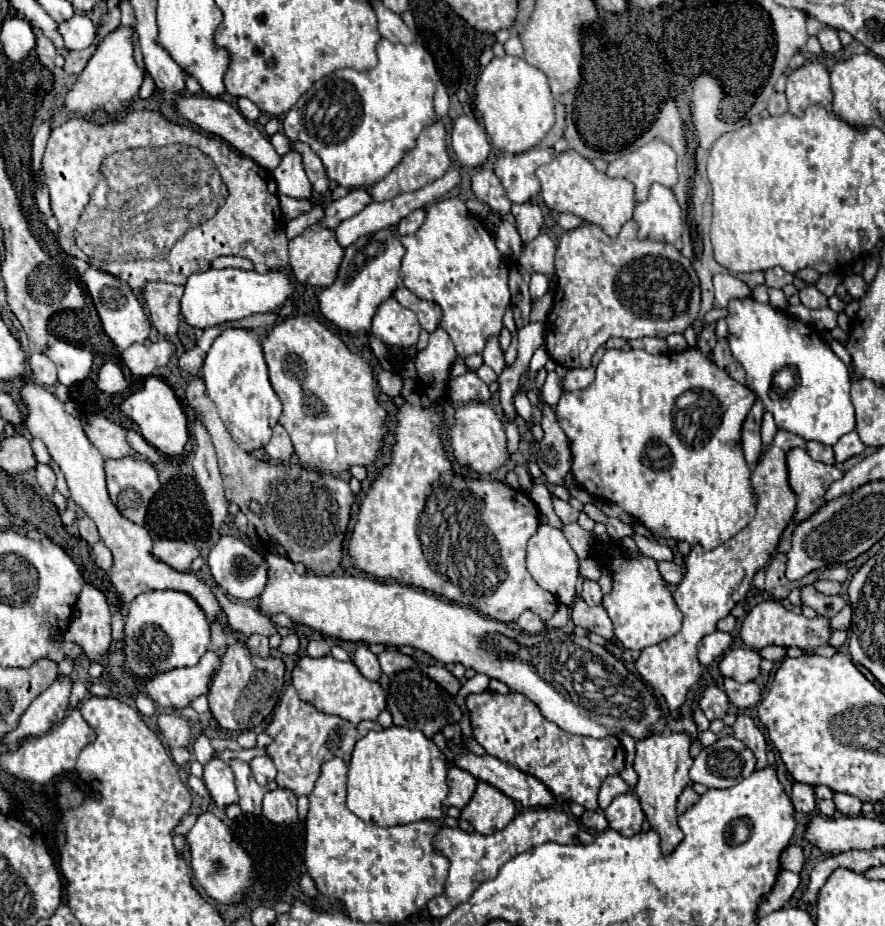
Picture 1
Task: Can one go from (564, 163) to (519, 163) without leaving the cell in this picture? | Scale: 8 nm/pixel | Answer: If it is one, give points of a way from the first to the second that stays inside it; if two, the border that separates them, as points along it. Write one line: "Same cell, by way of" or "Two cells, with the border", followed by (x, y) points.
Two cells, with the border (540, 196), (541, 183), (536, 175), (537, 168), (552, 162), (558, 156), (559, 151)

